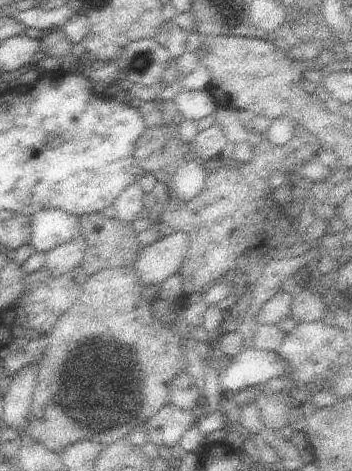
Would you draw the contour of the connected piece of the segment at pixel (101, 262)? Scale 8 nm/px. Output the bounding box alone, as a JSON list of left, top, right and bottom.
[79,213,145,277]

